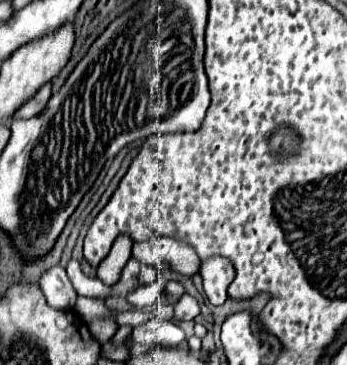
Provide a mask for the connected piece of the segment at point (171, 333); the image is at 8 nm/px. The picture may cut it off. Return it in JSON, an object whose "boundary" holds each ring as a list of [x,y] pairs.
{"boundary":[[[162,319],[162,321],[146,321],[138,327],[134,327],[130,339],[132,339],[132,343],[146,345],[146,347],[156,347],[156,345],[174,347],[174,345],[180,345],[186,337],[178,323]]]}

